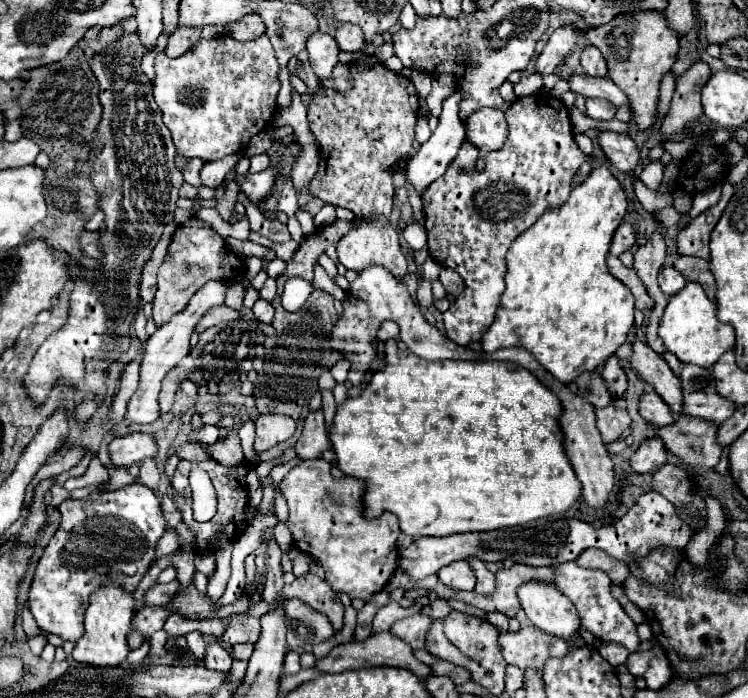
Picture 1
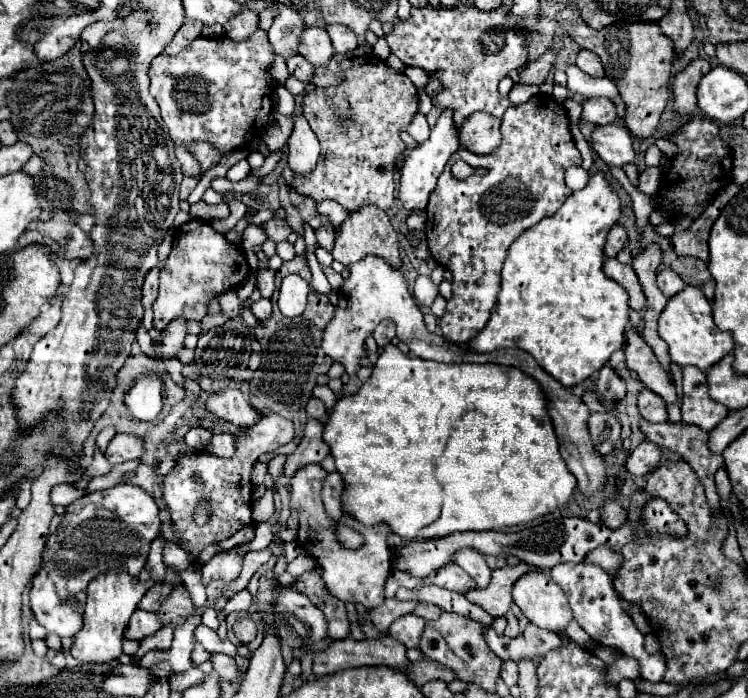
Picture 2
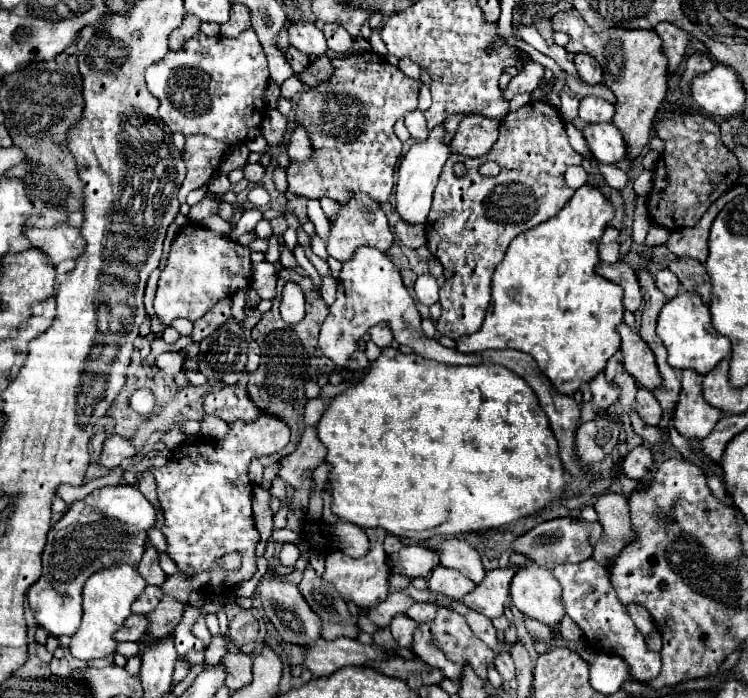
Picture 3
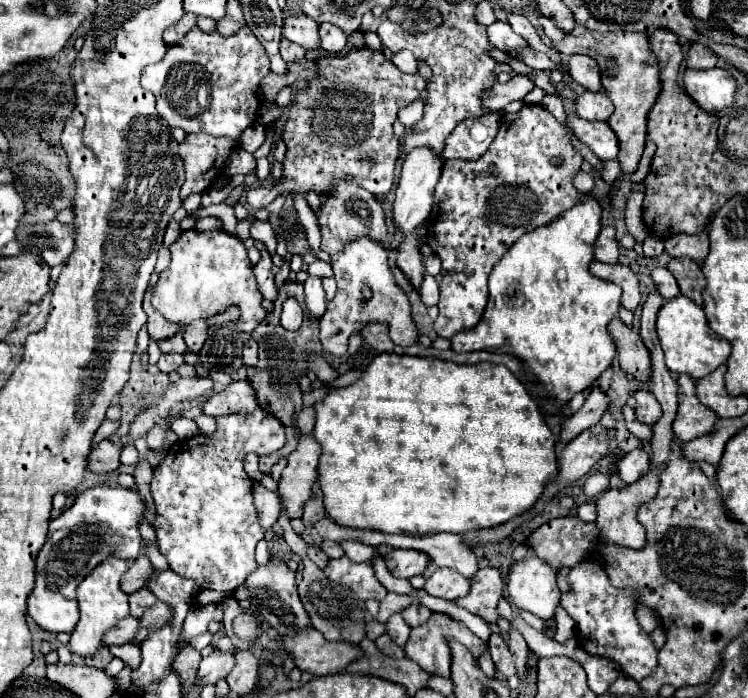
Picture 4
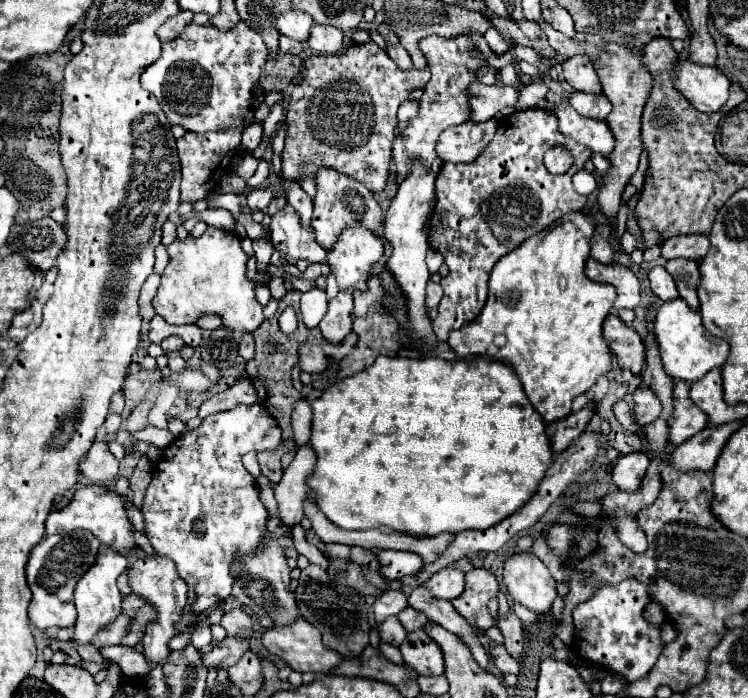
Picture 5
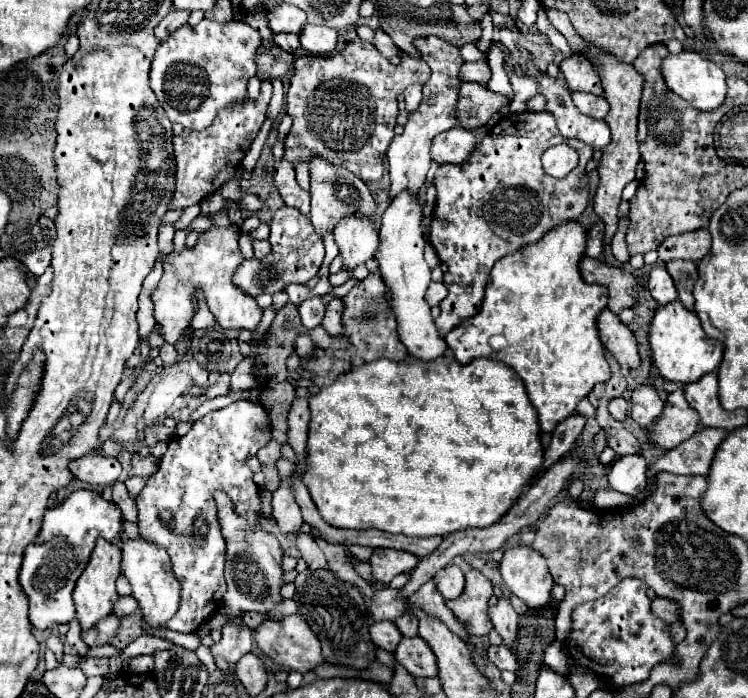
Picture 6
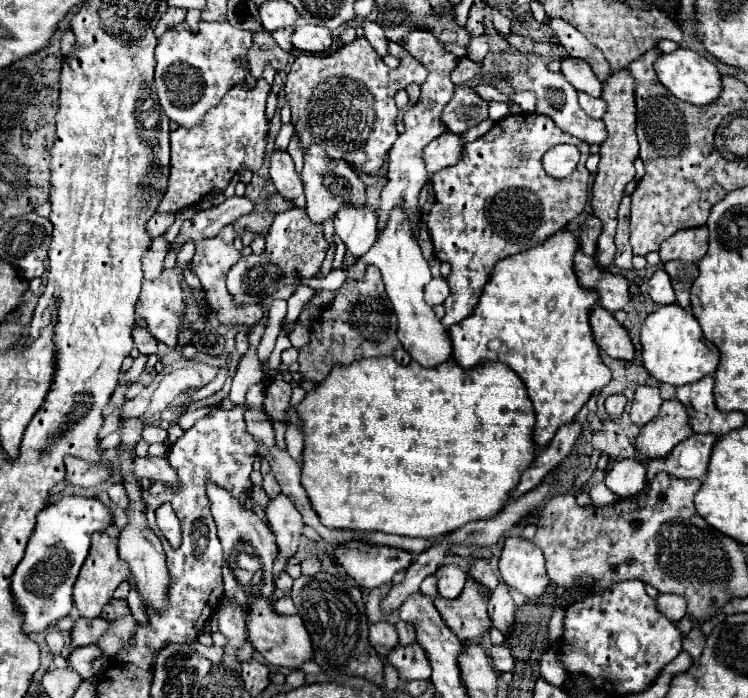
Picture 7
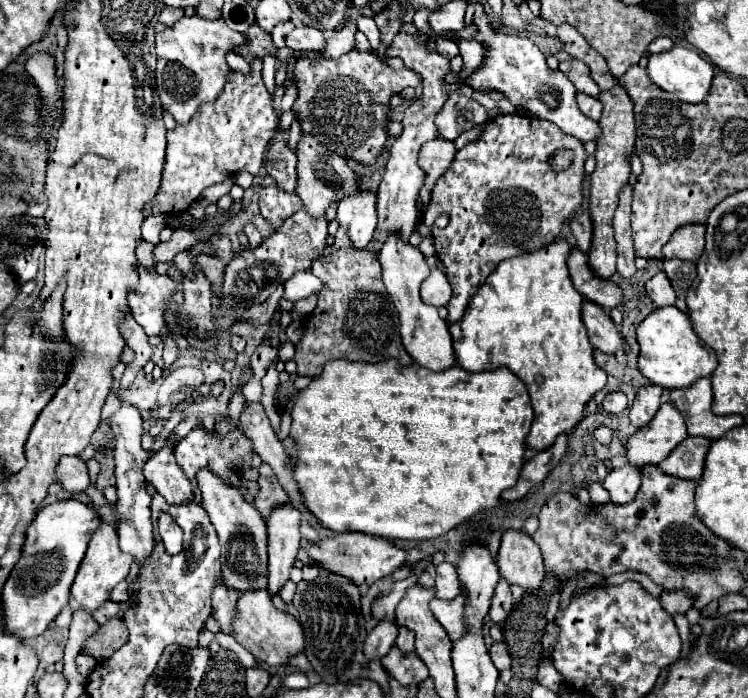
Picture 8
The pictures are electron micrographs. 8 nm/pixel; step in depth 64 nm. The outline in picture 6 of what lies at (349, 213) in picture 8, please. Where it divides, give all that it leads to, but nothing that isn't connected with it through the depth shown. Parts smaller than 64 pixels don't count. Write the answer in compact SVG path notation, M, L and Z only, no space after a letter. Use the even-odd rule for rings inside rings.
M344 216L334 228L334 238L344 260L344 268L356 268L370 260L378 248L378 224L362 216Z

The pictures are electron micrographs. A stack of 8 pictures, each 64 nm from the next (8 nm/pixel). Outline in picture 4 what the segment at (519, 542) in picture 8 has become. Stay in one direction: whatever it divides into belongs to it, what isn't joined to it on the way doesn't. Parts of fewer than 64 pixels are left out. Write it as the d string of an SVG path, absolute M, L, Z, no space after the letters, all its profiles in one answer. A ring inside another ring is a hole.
M530 556L510 566L506 576L510 602L536 614L542 620L552 620L560 590L556 586L556 572L542 560Z

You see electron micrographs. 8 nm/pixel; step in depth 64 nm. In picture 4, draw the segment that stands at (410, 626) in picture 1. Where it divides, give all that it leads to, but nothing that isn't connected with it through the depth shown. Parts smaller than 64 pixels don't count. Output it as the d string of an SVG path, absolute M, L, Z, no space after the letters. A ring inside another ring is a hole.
M394 614L388 618L386 622L386 632L390 634L390 638L398 644L398 646L404 646L408 636L410 636L410 626L402 620L400 614Z

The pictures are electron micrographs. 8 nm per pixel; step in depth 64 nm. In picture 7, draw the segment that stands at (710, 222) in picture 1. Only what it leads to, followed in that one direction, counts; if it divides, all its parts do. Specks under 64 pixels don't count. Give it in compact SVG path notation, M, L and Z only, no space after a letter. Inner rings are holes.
M688 228L680 230L660 246L662 262L668 260L684 260L684 262L698 262L708 250L708 228Z

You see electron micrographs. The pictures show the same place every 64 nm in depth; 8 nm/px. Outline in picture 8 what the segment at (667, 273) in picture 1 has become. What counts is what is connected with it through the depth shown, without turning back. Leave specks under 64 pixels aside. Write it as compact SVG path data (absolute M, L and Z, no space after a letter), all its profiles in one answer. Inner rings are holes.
M658 272L652 280L646 282L646 294L650 296L650 300L654 302L654 306L662 308L662 306L672 306L676 300L676 294L670 286L670 280L666 278L664 272Z

